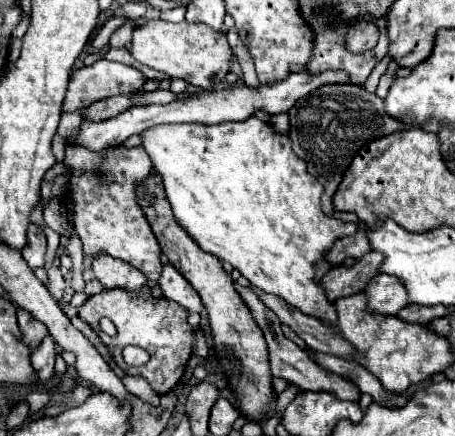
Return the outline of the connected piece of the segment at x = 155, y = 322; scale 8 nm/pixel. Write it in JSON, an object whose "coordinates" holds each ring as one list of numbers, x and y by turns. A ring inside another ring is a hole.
{"coordinates":[[145,285,141,291,125,291,125,289,103,289,101,293,89,297,81,307,79,307,79,317,91,325,91,329,101,337,101,341,107,345,109,353,113,355,115,363,127,373,127,375,139,375,145,377,149,381,149,385,159,393,167,393,171,391,179,379,183,377,183,371,187,367,187,361,193,353,193,327,187,323,187,315,189,311,185,307,181,307,175,301,169,301,165,297,155,299,151,295,151,289],[123,301,127,301,127,311,123,309],[101,317,107,317,113,321,113,325,117,327,117,335,107,335,101,331,99,321],[127,345,137,345,141,349,145,349,151,359,147,365,143,367,129,367,123,357,121,351]]}

